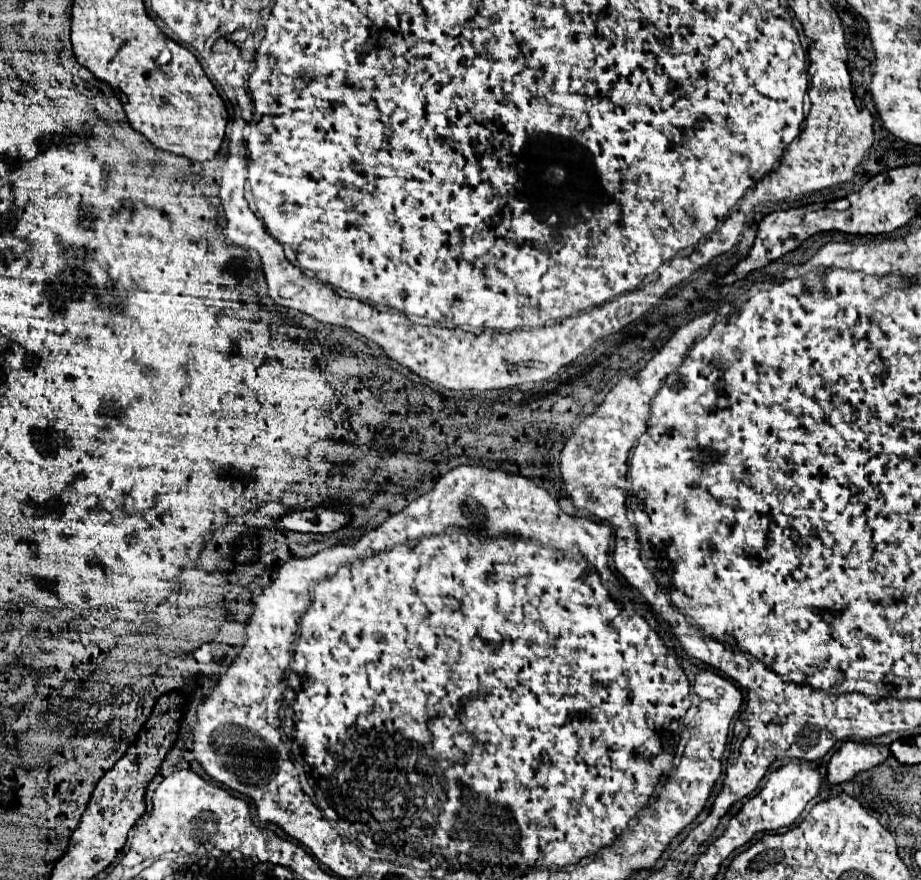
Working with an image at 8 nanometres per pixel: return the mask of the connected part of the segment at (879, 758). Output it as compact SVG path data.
M843 742L841 748L833 754L827 780L831 784L839 784L851 780L861 770L871 770L883 764L889 756L889 748L881 744L863 744L863 742Z

